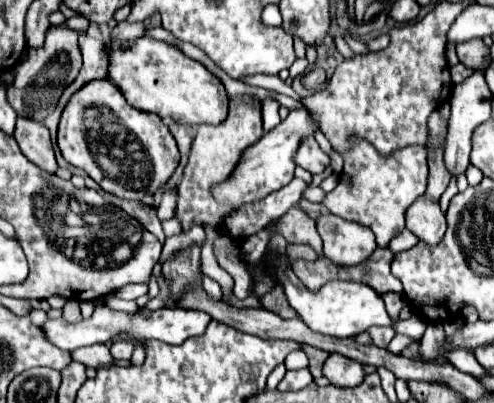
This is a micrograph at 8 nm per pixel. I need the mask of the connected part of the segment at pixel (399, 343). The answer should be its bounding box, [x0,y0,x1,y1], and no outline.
[387,334,416,354]

